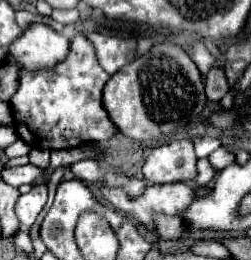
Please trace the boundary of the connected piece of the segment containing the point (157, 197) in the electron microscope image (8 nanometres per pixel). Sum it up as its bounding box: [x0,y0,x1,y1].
[101,183,195,229]

